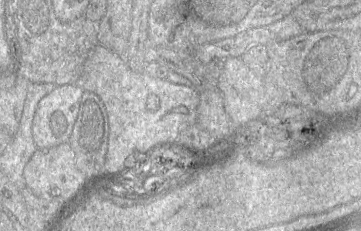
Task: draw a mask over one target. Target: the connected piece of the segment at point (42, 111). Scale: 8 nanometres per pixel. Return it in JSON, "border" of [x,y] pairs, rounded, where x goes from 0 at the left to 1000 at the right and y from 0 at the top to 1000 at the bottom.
{"border":[[[213,364],[161,368],[105,446],[89,584],[105,645],[188,615],[233,385]]]}

